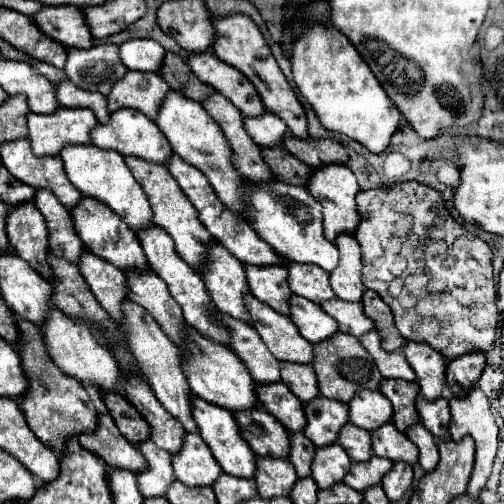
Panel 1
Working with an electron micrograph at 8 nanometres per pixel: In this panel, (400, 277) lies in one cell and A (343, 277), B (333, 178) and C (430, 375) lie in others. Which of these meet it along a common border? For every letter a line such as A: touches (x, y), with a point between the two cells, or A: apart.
A: touches (361, 261)
B: touches (357, 211)
C: touches (430, 346)

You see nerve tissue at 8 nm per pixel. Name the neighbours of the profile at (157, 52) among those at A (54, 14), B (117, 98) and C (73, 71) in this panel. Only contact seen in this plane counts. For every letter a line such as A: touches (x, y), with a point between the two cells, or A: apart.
A: apart
B: touches (144, 71)
C: touches (121, 59)

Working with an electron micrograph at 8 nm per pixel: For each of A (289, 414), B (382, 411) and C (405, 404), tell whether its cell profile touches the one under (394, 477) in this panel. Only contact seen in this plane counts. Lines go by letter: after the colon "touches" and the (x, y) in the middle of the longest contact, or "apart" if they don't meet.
A: apart
B: apart
C: apart

